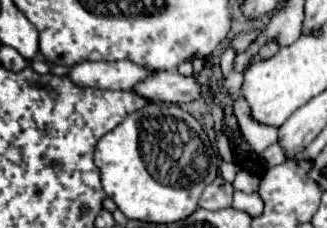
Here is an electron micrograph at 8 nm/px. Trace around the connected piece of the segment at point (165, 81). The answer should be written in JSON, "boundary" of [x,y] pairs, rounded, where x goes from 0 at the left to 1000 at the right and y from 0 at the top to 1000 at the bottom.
{"boundary":[[[477,316],[459,351],[440,351],[410,386],[428,421],[465,447],[563,456],[612,430],[612,360],[593,333],[557,333],[544,316]]]}

